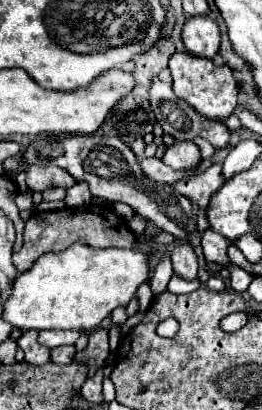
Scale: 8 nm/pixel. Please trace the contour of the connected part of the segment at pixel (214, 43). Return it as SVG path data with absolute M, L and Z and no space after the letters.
M209 16L187 18L183 26L183 42L189 54L213 60L219 54L219 44L221 44L217 22Z

